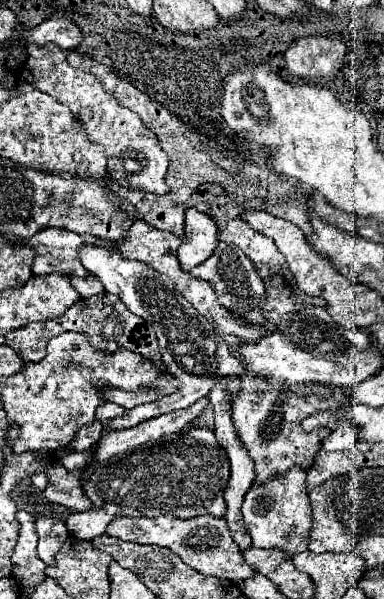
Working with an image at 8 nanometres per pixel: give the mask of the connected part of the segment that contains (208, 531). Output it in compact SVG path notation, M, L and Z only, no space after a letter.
M171 515L153 517L153 519L149 519L149 517L137 517L137 519L135 517L115 517L107 525L105 535L117 537L121 541L151 543L151 545L167 547L173 553L177 553L189 567L201 571L203 575L215 575L215 577L221 577L221 579L229 579L233 583L255 575L255 571L245 563L239 547L235 547L231 531L227 527L227 521L217 519L213 515L193 517L193 519L187 519L187 521L181 521L181 519L171 517Z

